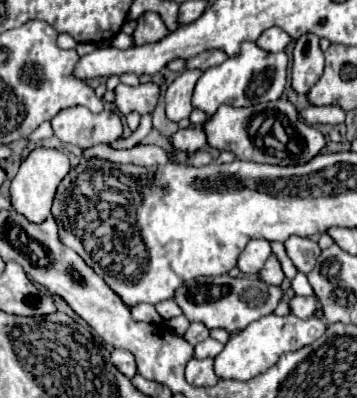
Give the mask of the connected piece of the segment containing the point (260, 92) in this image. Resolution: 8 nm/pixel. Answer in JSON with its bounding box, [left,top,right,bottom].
[192,42,288,116]

